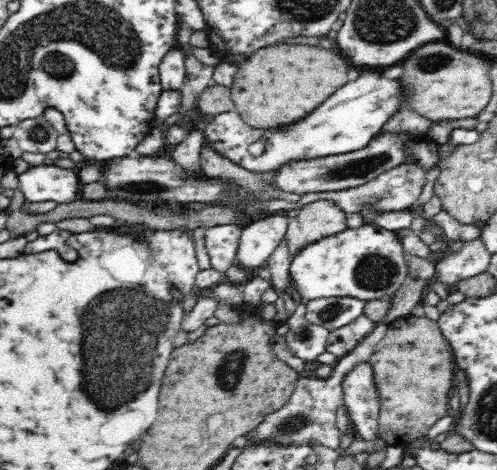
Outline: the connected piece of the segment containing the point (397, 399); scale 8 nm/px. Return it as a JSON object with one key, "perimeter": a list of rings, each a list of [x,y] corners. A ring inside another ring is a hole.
{"perimeter":[[[408,314],[397,318],[388,324],[386,336],[376,343],[368,361],[373,368],[373,381],[379,402],[378,438],[386,440],[392,446],[404,447],[417,438],[426,437],[430,428],[448,414],[450,410],[448,401],[456,364],[451,346],[442,336],[437,321],[432,321],[425,315]]]}

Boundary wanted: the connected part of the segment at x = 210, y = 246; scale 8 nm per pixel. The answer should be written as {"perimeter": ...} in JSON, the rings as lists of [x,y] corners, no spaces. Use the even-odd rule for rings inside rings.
{"perimeter":[[[232,227],[209,228],[205,236],[205,246],[210,256],[211,267],[218,272],[226,272],[235,264],[240,231]]]}

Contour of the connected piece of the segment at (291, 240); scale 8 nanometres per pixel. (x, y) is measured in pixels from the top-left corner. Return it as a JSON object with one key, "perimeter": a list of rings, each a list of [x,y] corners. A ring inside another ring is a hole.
{"perimeter":[[[315,200],[305,204],[294,218],[288,218],[284,238],[290,247],[290,258],[306,244],[349,229],[348,215],[332,200]]]}

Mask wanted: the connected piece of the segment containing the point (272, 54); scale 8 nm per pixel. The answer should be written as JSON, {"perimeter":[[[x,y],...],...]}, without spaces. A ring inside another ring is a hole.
{"perimeter":[[[278,44],[255,50],[237,67],[230,87],[235,110],[246,124],[260,128],[290,124],[306,116],[349,82],[350,70],[346,60],[334,50],[306,44]],[[290,46],[296,50],[294,56],[290,56]],[[246,92],[252,92],[252,96],[244,96]]]}

